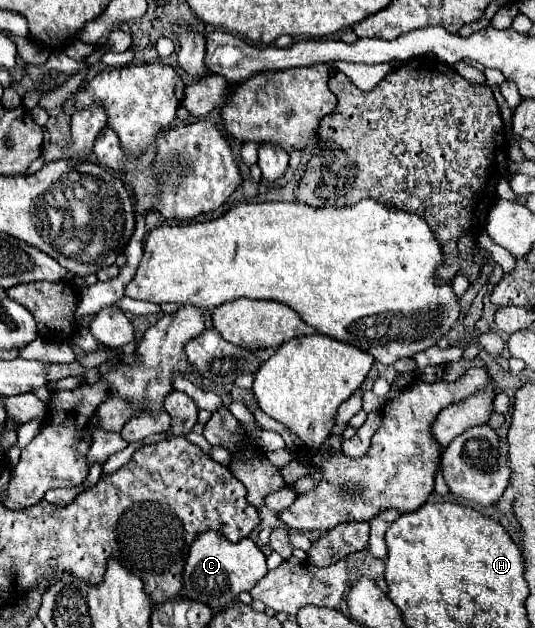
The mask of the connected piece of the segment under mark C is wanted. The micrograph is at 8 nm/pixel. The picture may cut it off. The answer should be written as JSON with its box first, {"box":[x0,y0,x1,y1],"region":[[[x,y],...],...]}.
{"box":[182,530,268,612],"region":[[[206,530],[194,540],[194,544],[190,548],[186,568],[184,568],[182,594],[190,600],[198,600],[198,602],[206,604],[212,612],[218,612],[218,610],[224,610],[226,606],[230,606],[238,598],[240,592],[252,590],[266,572],[268,572],[266,556],[250,538],[244,538],[236,544],[232,544],[220,532]]]}

